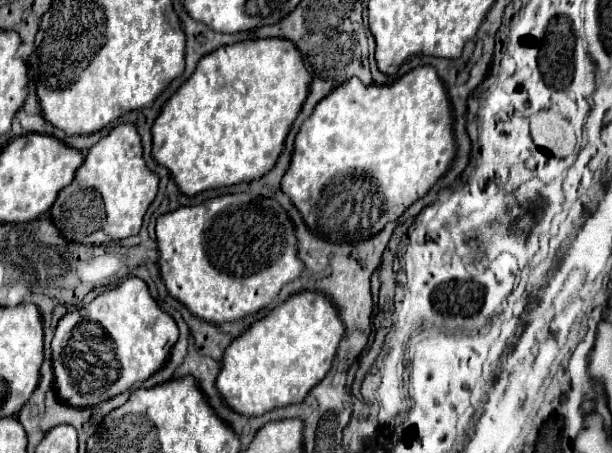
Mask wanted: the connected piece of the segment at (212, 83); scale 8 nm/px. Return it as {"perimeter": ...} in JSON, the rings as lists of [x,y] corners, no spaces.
{"perimeter":[[[264,38],[222,46],[198,62],[194,74],[162,108],[152,126],[152,156],[172,172],[172,178],[186,196],[258,180],[274,168],[282,154],[284,140],[308,96],[310,82],[300,50],[290,40]]]}

